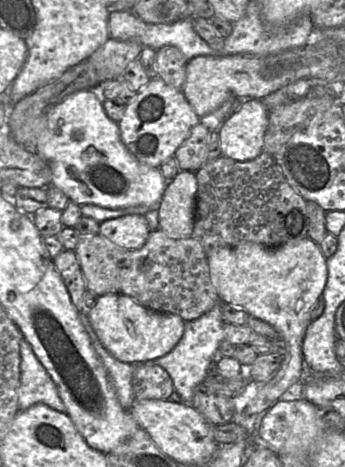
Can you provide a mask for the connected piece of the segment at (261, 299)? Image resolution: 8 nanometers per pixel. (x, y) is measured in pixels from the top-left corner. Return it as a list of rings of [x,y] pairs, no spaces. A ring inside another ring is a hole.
[[[304,238],[276,248],[252,242],[216,248],[207,253],[207,262],[220,302],[241,308],[250,316],[267,322],[285,341],[286,353],[279,371],[260,387],[257,396],[244,409],[249,416],[266,413],[285,391],[301,382],[305,374],[303,341],[312,321],[310,310],[327,282],[327,259],[316,242]]]

